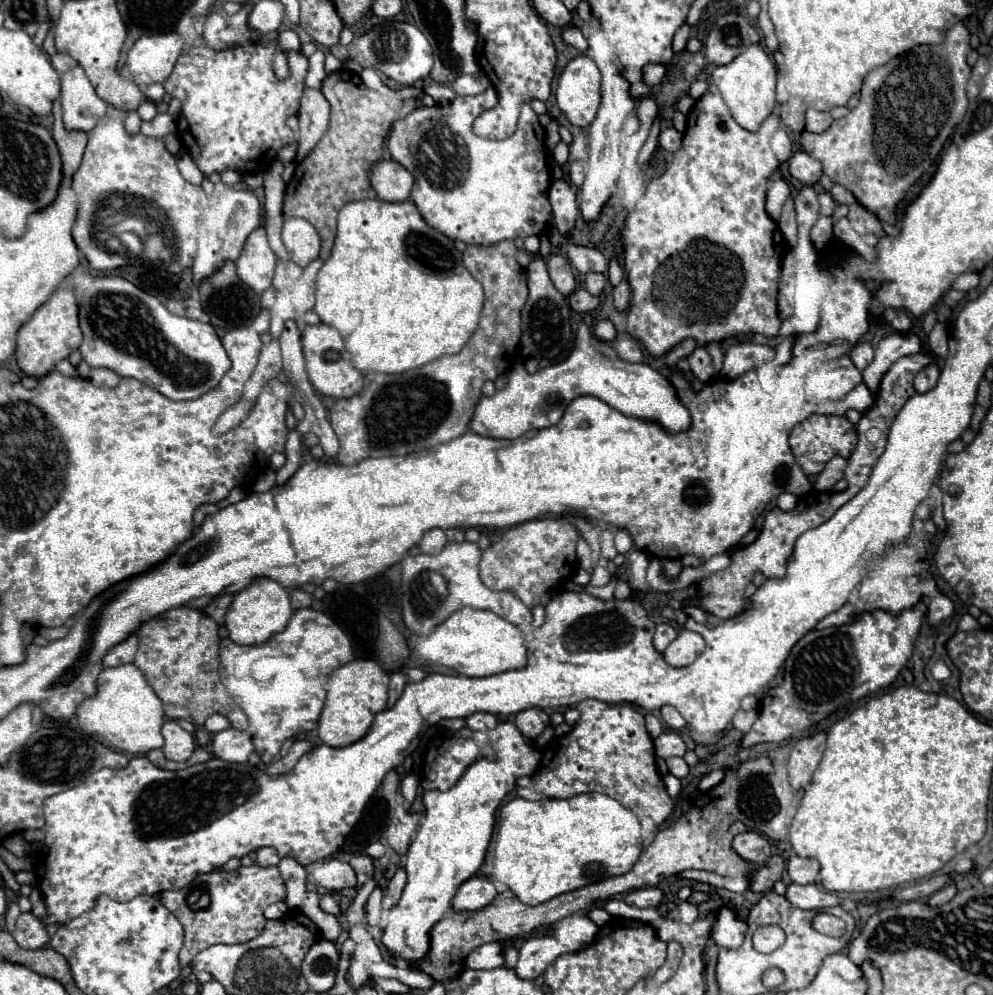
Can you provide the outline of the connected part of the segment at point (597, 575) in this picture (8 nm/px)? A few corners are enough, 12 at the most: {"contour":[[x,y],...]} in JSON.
{"contour":[[597,565],[591,573],[591,585],[607,585],[611,575]]}

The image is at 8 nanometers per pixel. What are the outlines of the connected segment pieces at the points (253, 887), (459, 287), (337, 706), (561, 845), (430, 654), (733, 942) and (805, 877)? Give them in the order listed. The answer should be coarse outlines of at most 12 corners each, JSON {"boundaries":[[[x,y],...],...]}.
{"boundaries":[[[277,867],[199,875],[161,903],[181,921],[181,963],[243,943],[285,899]],[[409,199],[343,205],[317,315],[363,373],[459,353],[483,287]],[[371,659],[335,669],[319,717],[325,745],[351,745],[387,705]],[[603,793],[500,808],[479,875],[527,905],[623,875],[635,813]],[[463,607],[421,659],[467,677],[527,665],[523,633],[493,611]],[[723,905],[713,927],[719,947],[739,947],[747,923],[737,911]],[[791,855],[787,873],[793,883],[815,883],[819,863]]]}

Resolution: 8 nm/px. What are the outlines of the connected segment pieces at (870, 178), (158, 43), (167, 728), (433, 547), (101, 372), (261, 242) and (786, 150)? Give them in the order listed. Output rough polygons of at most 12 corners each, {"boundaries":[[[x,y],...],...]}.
{"boundaries":[[[969,31],[913,47],[801,147],[881,221],[967,111]],[[179,33],[139,37],[127,65],[139,87],[165,83]],[[165,721],[163,753],[171,761],[187,761],[195,737],[175,721]],[[429,529],[419,547],[435,555],[445,547],[443,529]],[[91,369],[97,387],[117,387],[121,377],[111,369]],[[259,227],[247,237],[237,275],[255,293],[271,287],[277,257]],[[785,129],[773,135],[771,147],[779,161],[787,161],[793,143]]]}

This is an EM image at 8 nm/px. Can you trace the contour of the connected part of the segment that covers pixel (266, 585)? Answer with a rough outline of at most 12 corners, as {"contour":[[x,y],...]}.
{"contour":[[267,577],[235,595],[225,625],[237,645],[285,629],[289,591]]}

